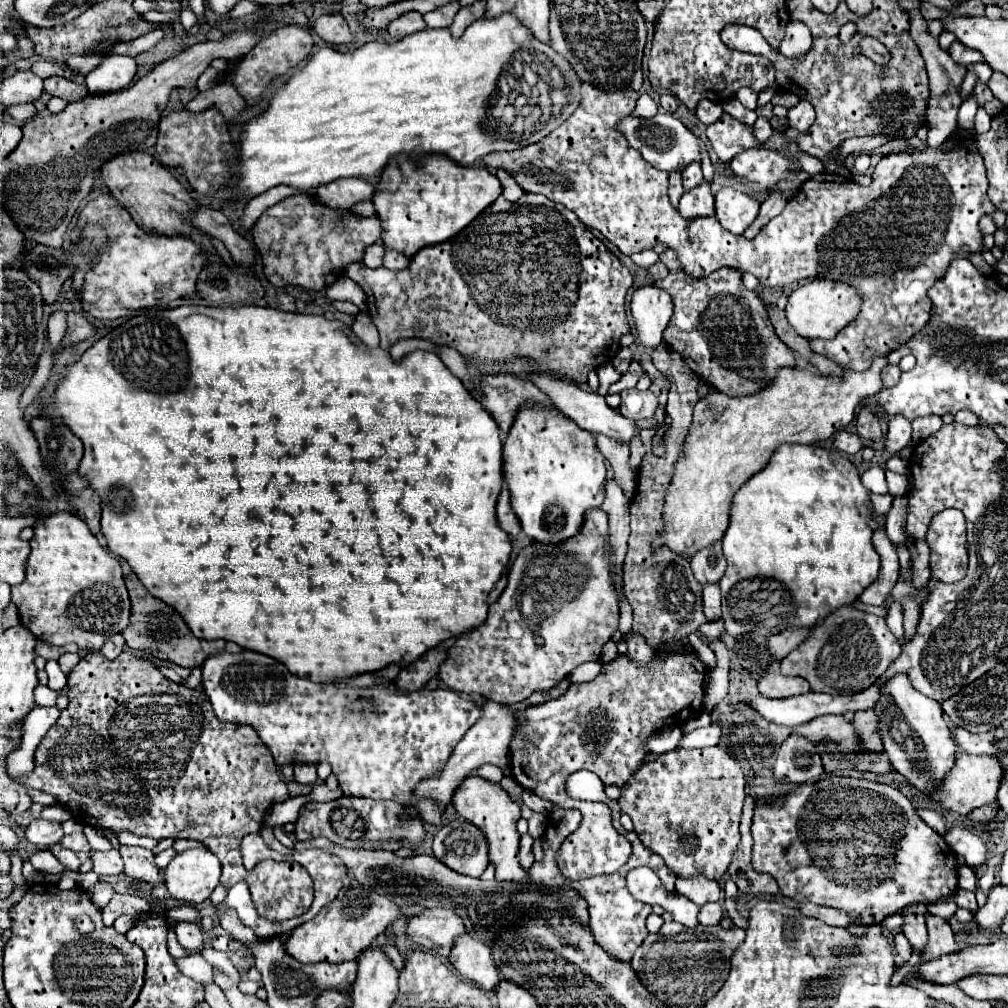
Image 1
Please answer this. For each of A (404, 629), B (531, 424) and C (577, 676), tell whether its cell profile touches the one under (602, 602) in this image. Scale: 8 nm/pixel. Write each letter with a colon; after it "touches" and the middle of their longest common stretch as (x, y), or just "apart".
A: touches (472, 629)
B: touches (571, 537)
C: touches (581, 664)

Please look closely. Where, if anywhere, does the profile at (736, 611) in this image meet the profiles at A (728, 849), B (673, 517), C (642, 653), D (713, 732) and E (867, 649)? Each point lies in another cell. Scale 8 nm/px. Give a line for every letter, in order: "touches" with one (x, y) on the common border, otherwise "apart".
A: apart
B: touches (757, 472)
C: apart
D: apart
E: touches (831, 612)

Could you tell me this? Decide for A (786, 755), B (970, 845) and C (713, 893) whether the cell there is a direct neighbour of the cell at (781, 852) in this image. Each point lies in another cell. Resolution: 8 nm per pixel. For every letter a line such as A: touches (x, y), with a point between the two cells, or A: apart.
A: touches (810, 782)
B: touches (949, 845)
C: apart

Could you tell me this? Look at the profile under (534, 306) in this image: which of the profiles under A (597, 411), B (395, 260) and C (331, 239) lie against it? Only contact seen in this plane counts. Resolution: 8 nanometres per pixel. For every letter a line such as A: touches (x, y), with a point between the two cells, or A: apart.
A: touches (562, 378)
B: touches (397, 270)
C: touches (350, 264)

